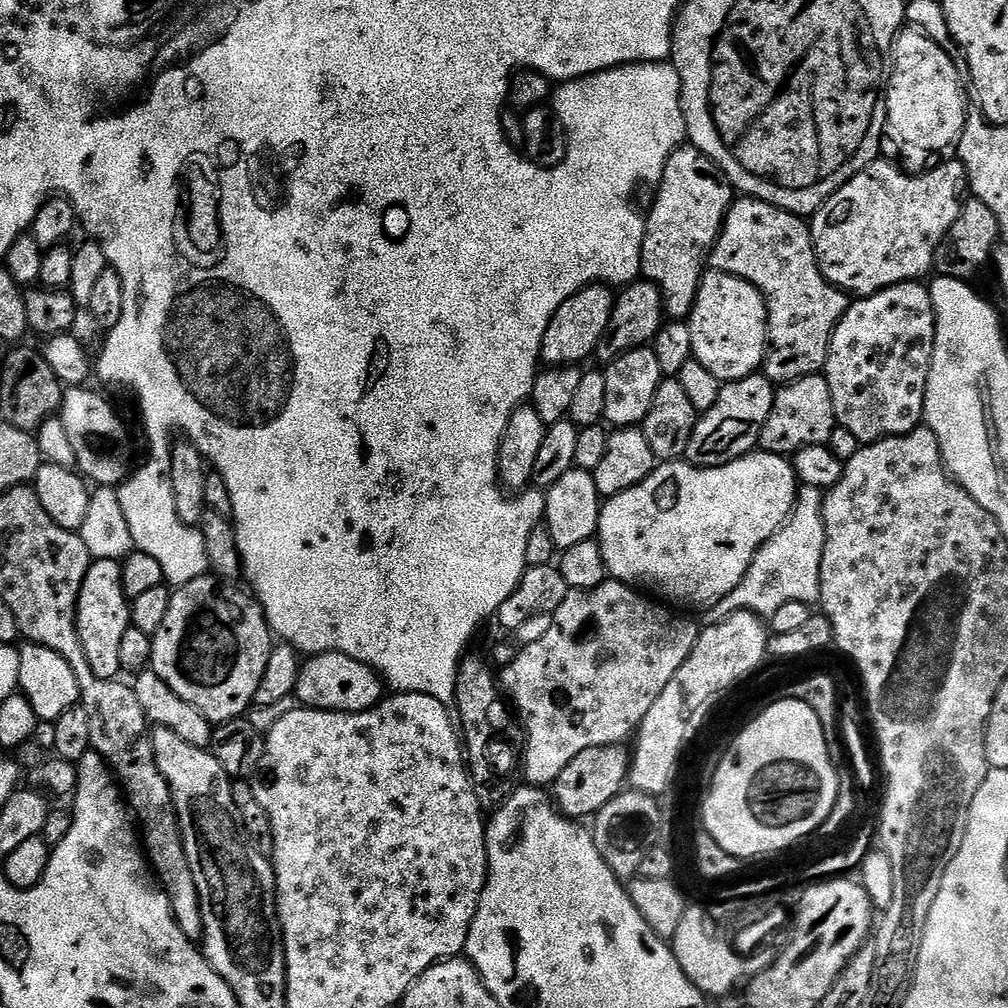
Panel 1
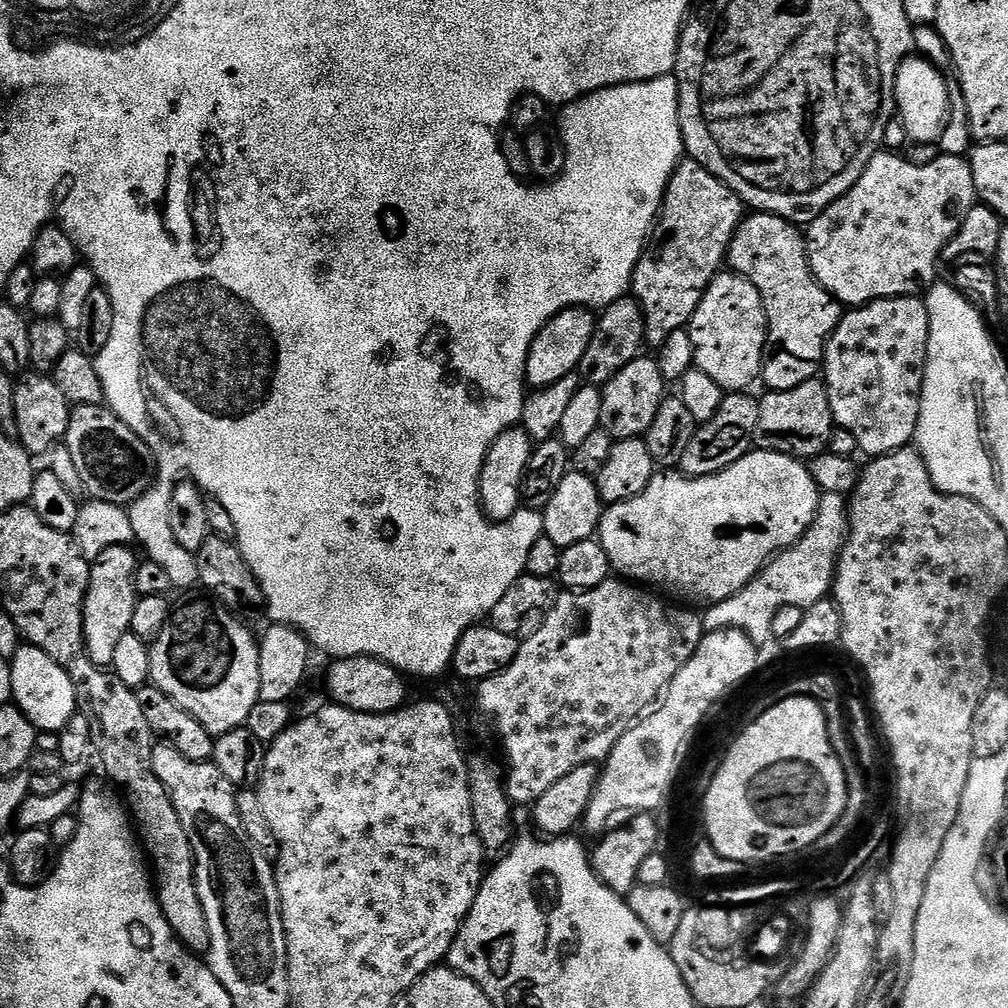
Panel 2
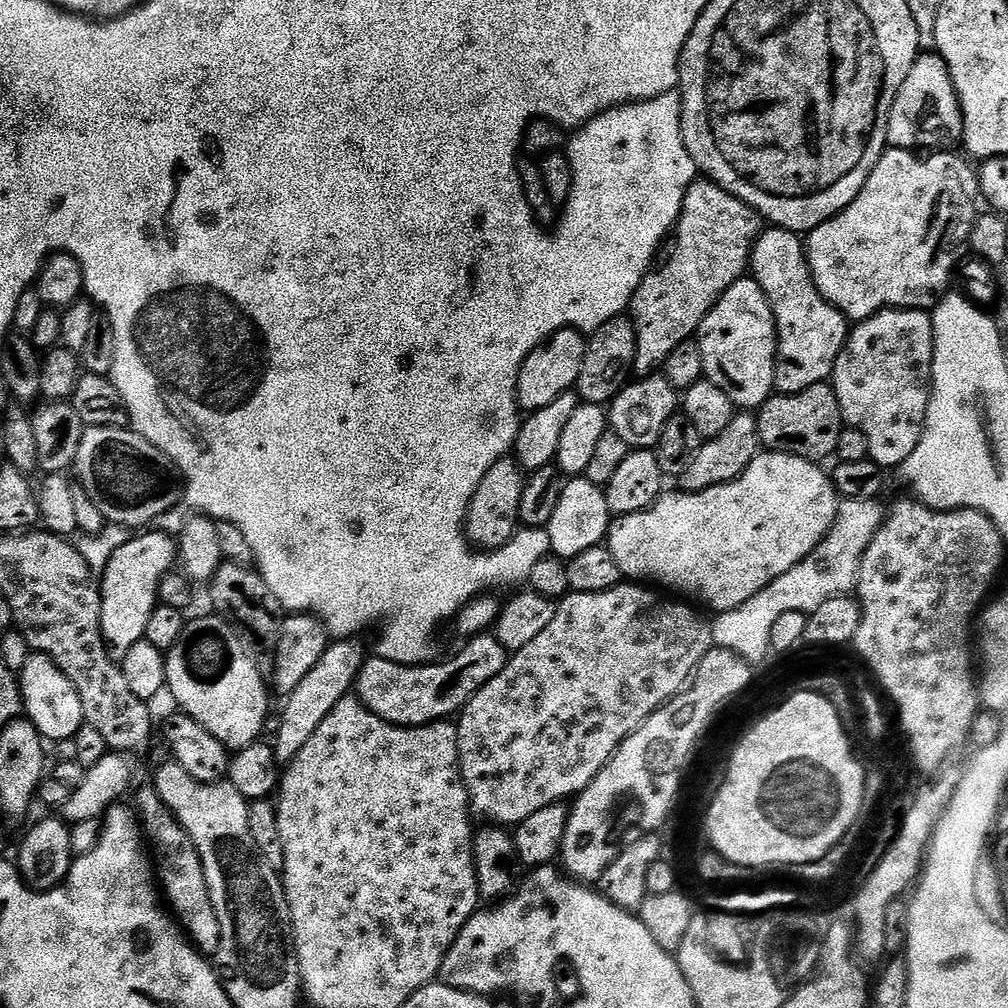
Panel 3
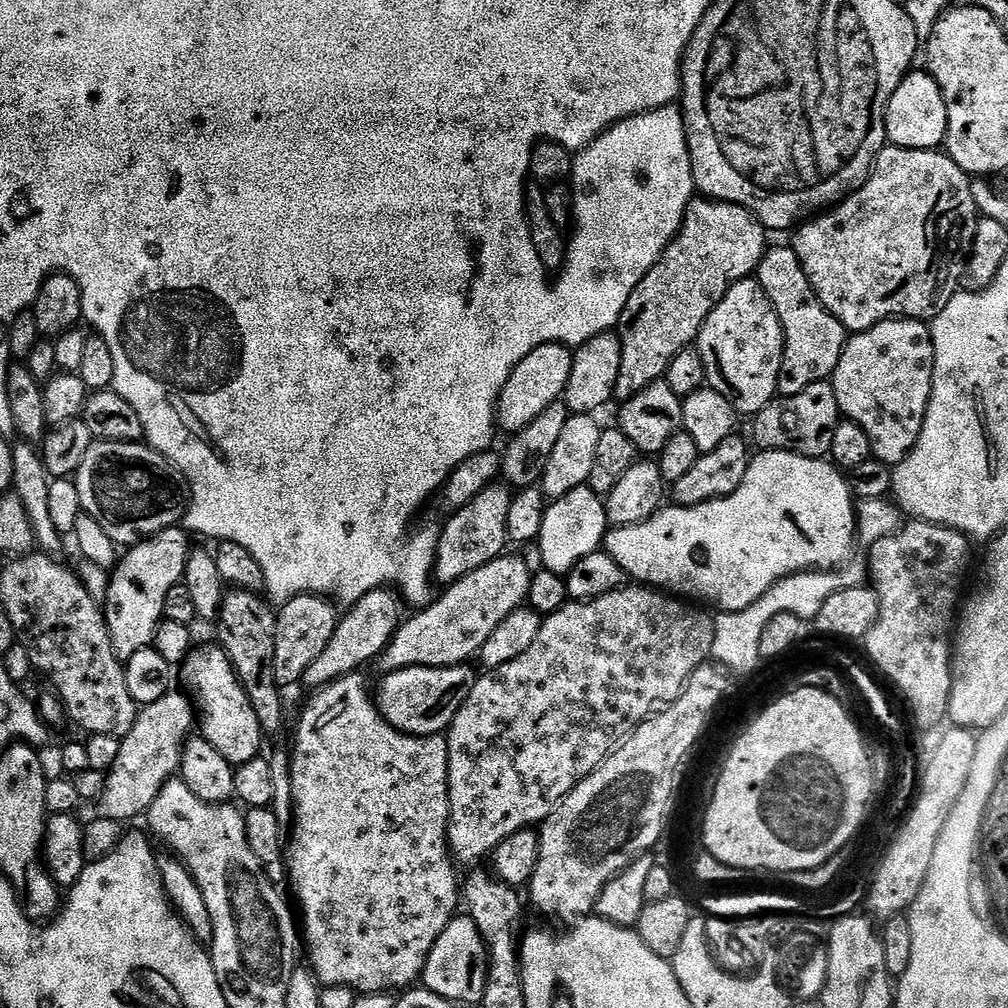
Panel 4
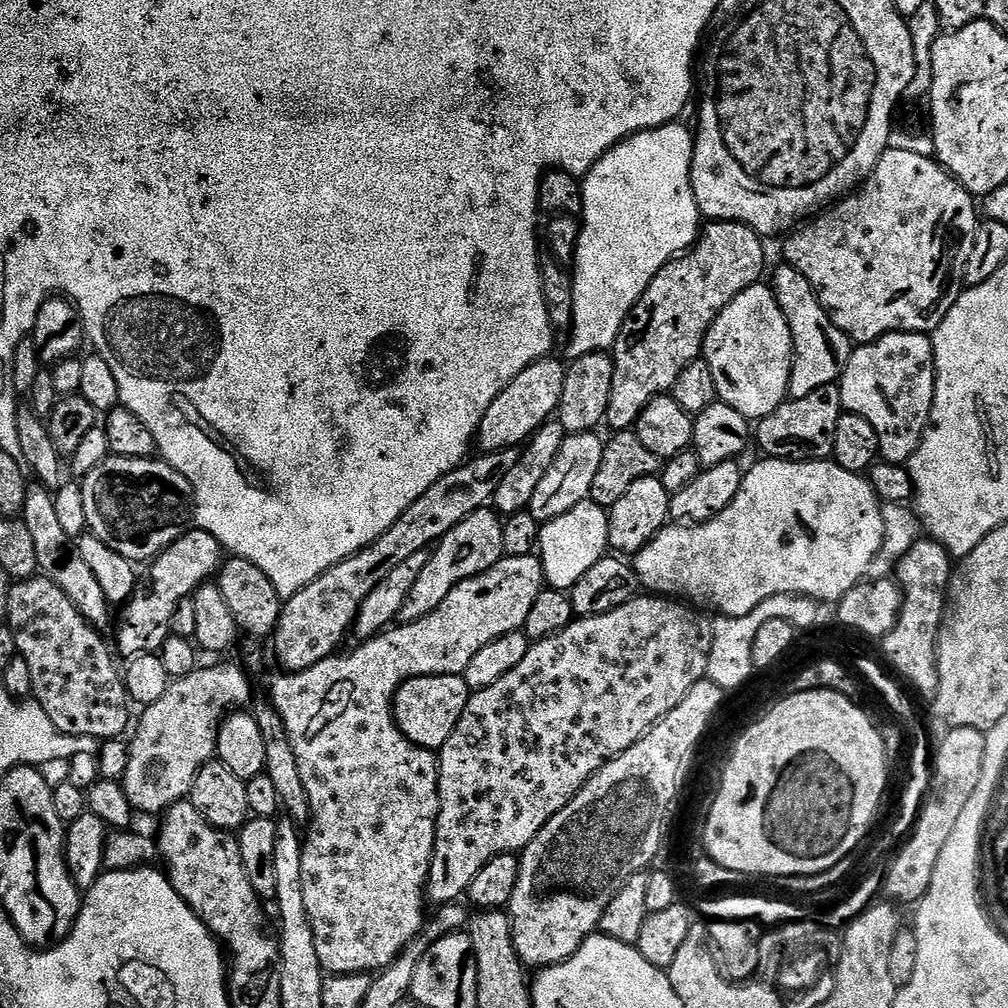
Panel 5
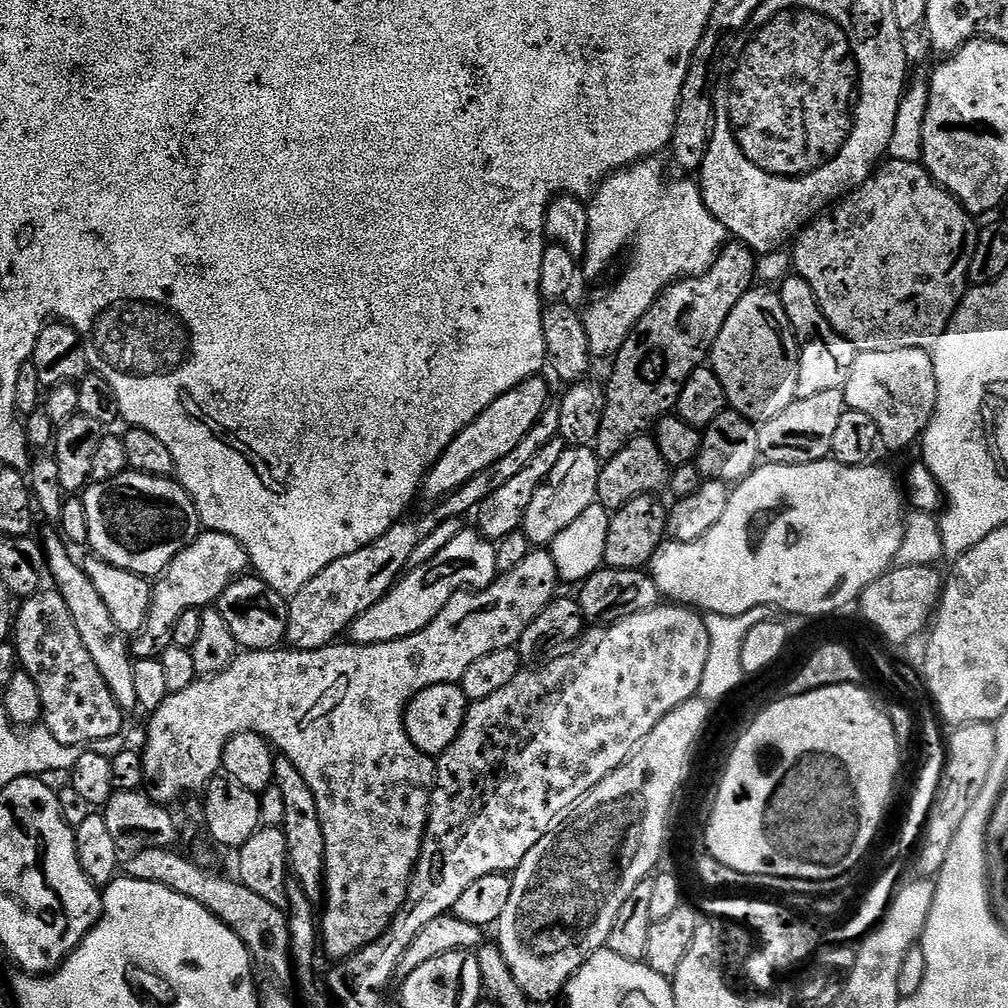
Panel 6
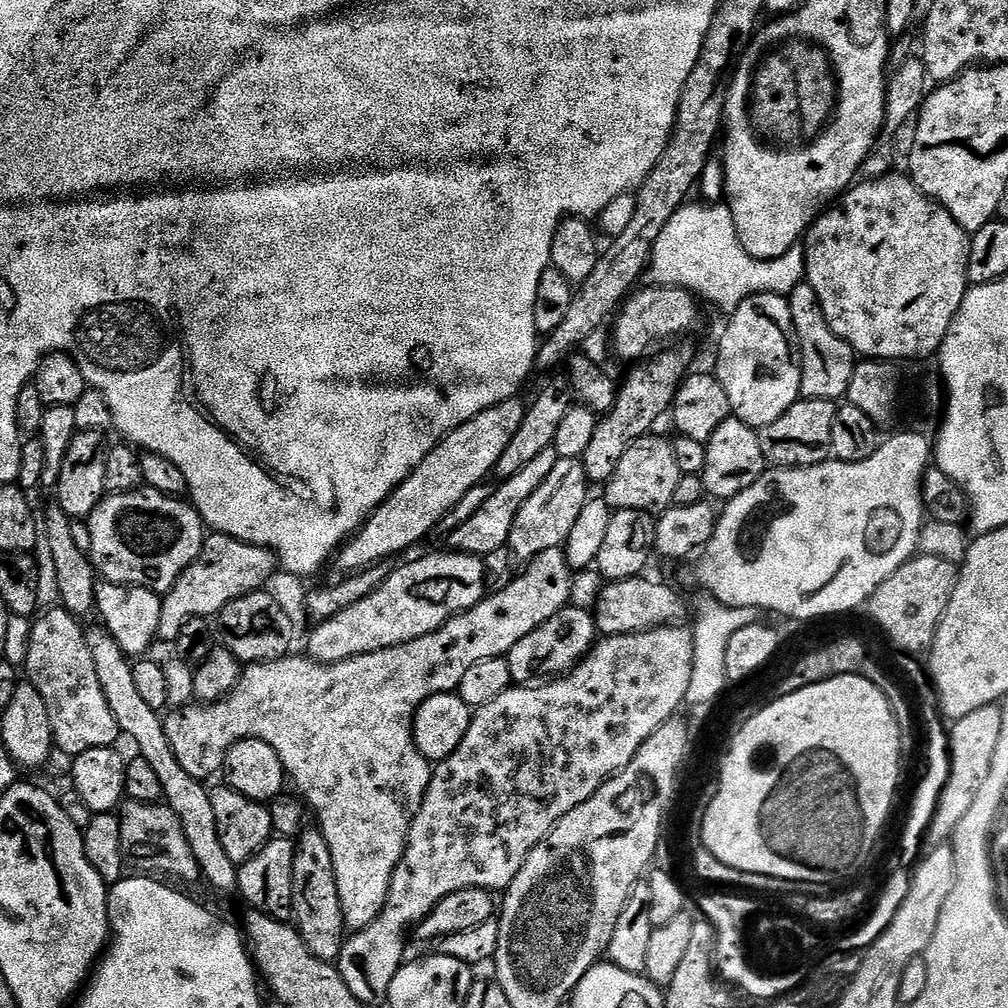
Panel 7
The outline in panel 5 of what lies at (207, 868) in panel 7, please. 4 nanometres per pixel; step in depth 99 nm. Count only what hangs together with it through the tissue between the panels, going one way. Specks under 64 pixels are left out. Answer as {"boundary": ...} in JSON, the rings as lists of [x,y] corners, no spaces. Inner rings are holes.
{"boundary":[[[29,485],[26,502],[20,515],[33,537],[40,572],[58,585],[62,592],[74,602],[75,608],[87,621],[96,628],[107,629],[106,626],[110,622],[110,611],[112,611],[111,605],[102,592],[98,578],[91,573],[90,566],[83,561],[79,543],[72,536],[66,534],[66,530],[59,523],[58,514],[55,513],[54,500],[53,493],[45,486]]]}

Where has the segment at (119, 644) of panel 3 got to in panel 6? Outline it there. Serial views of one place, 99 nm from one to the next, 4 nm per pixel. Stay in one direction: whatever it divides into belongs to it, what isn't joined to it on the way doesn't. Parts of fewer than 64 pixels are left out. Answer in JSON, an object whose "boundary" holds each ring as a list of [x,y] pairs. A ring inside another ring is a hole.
{"boundary":[[[201,531],[186,550],[170,562],[170,566],[152,584],[152,601],[144,629],[137,632],[130,640],[130,652],[136,658],[156,658],[168,647],[174,622],[186,614],[186,610],[199,608],[201,610],[215,605],[220,599],[222,590],[230,586],[240,576],[249,571],[250,565],[246,550],[230,534],[221,532]]]}

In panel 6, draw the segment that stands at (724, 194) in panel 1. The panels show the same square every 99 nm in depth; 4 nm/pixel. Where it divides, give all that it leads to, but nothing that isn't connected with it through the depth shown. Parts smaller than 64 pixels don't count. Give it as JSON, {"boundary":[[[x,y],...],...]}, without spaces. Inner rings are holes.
{"boundary":[[[728,242],[716,256],[716,261],[708,268],[705,276],[689,274],[681,279],[672,281],[650,307],[646,314],[632,328],[624,340],[624,345],[616,349],[612,364],[612,373],[608,376],[608,392],[603,393],[602,403],[604,413],[600,419],[600,429],[594,441],[594,451],[601,461],[609,460],[614,454],[628,444],[633,436],[639,436],[644,428],[660,419],[675,405],[682,385],[692,369],[703,365],[709,355],[714,333],[720,332],[730,310],[753,287],[758,276],[758,260],[751,248],[739,242]]]}

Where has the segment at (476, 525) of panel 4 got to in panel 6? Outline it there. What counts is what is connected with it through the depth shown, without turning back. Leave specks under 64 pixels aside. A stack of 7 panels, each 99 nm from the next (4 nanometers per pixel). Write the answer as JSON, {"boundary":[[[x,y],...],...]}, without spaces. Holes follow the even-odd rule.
{"boundary":[[[475,527],[467,528],[456,532],[429,564],[405,571],[376,605],[370,606],[349,625],[347,639],[353,644],[376,644],[409,636],[428,625],[455,592],[488,587],[498,575],[497,545],[485,540]]]}

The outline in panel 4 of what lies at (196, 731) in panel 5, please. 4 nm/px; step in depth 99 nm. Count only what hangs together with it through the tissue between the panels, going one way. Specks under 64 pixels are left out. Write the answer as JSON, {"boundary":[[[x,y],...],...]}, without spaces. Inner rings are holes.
{"boundary":[[[179,691],[167,692],[158,702],[143,705],[137,711],[130,734],[121,739],[118,758],[106,773],[104,792],[98,801],[100,816],[121,822],[143,817],[158,798],[158,790],[179,773],[184,743],[194,732],[193,701]]]}

